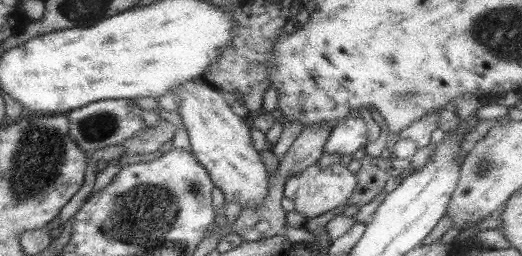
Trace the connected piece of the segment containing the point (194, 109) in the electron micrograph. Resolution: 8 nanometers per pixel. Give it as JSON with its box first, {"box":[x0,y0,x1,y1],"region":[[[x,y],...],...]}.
{"box":[173,81,270,209],"region":[[[205,81],[179,84],[173,88],[173,94],[181,99],[176,112],[190,137],[193,156],[204,166],[214,187],[224,193],[225,202],[237,202],[243,209],[259,206],[268,195],[270,176],[252,144],[248,120],[236,116],[222,95]]]}

